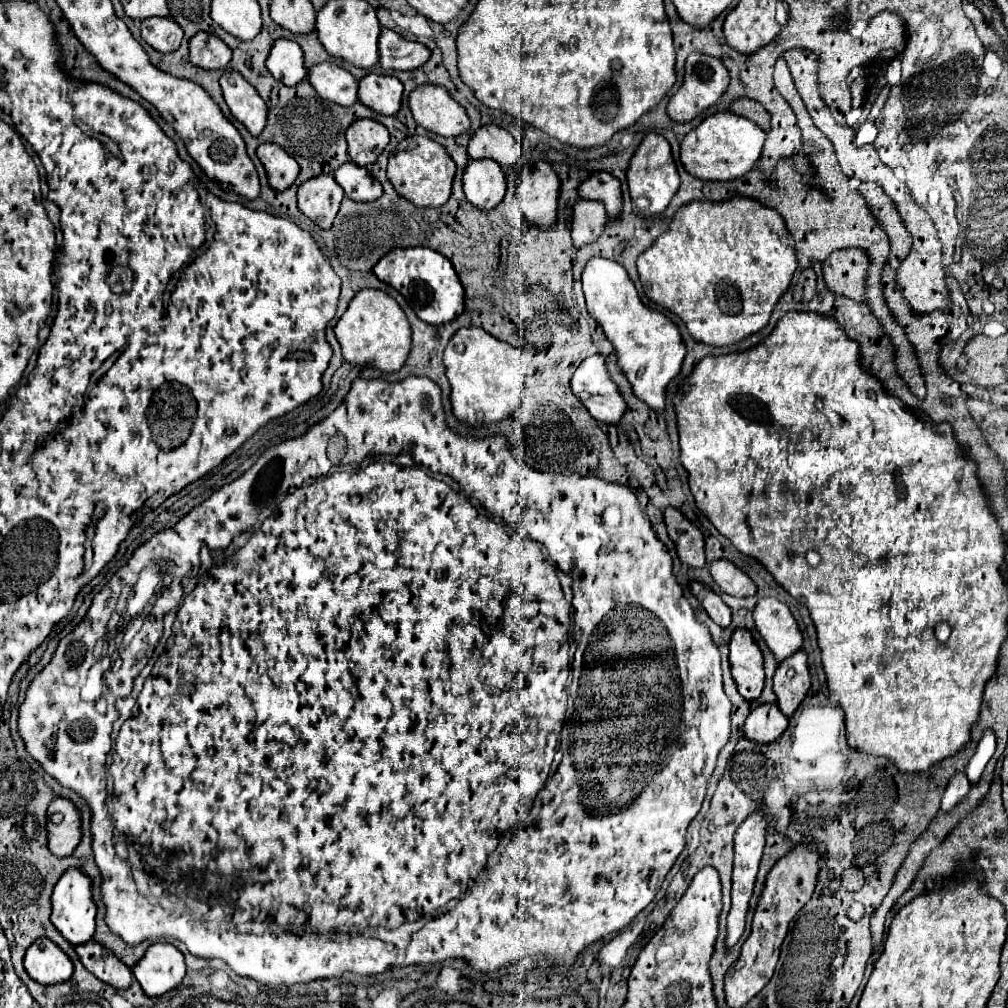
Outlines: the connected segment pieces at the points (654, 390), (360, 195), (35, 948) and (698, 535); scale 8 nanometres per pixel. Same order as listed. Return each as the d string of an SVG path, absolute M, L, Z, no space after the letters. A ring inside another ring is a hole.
M591 257L583 271L583 293L589 315L603 327L607 339L617 349L619 367L625 371L635 395L653 411L661 413L665 409L667 383L679 373L685 357L685 343L679 327L665 313L643 305L633 281L617 261Z
M353 161L337 167L333 177L337 177L337 183L353 201L375 201L383 193L381 183L371 175L371 171L367 167L355 165Z
M37 939L25 953L25 969L41 985L69 981L73 975L71 959L49 939Z
M675 507L665 509L665 523L669 537L677 547L679 559L689 567L703 567L705 565L703 533L693 523L689 523Z

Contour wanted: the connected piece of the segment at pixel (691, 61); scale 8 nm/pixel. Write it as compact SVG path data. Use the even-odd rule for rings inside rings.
M691 53L685 63L685 81L679 87L679 91L669 99L669 105L667 105L669 117L677 123L691 121L693 117L697 117L697 109L705 111L707 107L715 105L715 101L725 93L727 85L729 85L729 71L717 57L711 57L705 53Z

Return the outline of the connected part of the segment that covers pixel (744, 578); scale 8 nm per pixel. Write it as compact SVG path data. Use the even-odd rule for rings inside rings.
M719 559L711 563L711 575L723 593L735 597L749 597L757 593L757 585L751 581L747 573L735 567L729 559Z

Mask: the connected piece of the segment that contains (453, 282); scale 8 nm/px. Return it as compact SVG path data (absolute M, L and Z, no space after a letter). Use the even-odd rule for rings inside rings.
M409 247L409 249L391 249L377 265L373 267L373 273L383 283L397 289L407 303L415 309L419 319L431 323L431 325L443 325L453 321L463 311L463 285L459 283L459 277L441 253L429 249L429 247Z

